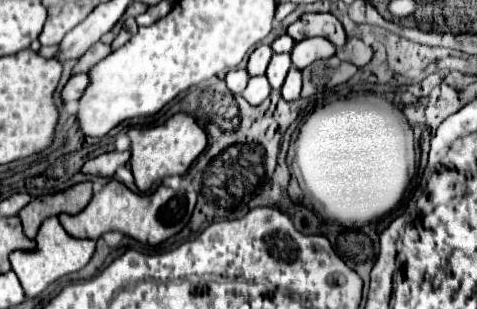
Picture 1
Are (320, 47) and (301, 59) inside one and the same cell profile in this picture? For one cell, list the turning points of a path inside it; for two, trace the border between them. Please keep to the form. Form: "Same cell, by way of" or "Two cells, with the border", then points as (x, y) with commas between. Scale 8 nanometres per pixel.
Same cell, by way of (307, 48)

